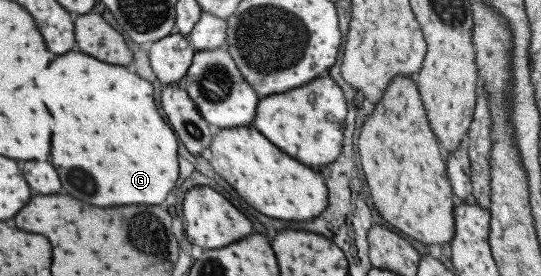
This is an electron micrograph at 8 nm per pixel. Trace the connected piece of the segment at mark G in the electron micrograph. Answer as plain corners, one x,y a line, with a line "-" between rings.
63,53
59,57
55,57
49,67
47,67
47,75
49,75
49,81
41,83
41,89
45,87
45,97
43,97
43,105
47,109
47,113
51,113
51,151
49,151
49,163
55,165
55,171
57,171
57,177
61,181
61,189
79,199
79,201
85,201
89,205
97,205
97,207
109,207
109,205
131,205
131,203
145,203
145,205
159,205
165,195
171,191
171,187
175,185
177,181
177,141
175,141
175,135
173,131
161,121
159,113
155,111
155,105
153,105
153,91
151,91
151,85
129,73
125,67
119,67
119,65
107,65
107,63
101,63
101,61
95,61
83,53

